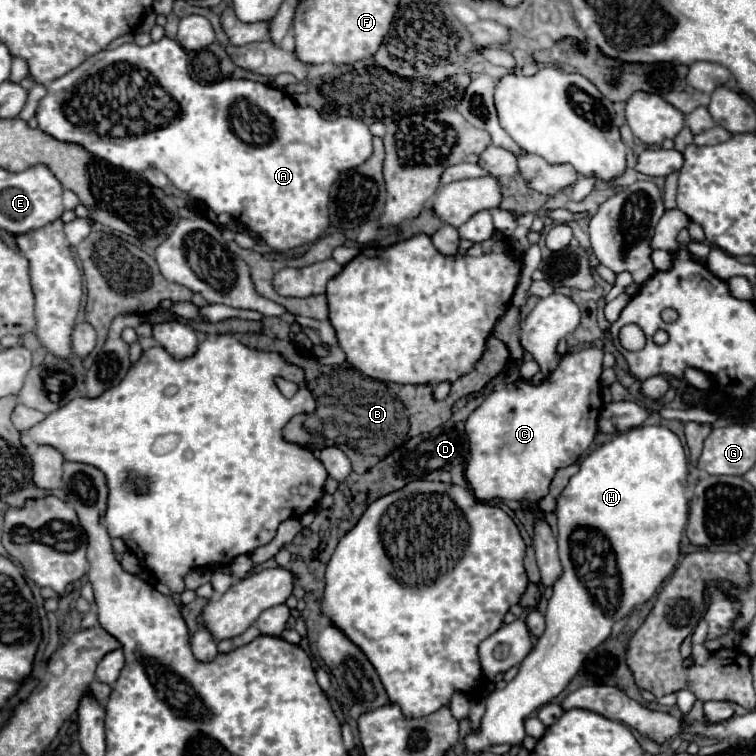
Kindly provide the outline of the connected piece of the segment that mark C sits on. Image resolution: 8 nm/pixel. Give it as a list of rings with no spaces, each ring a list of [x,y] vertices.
[[[593,346],[579,352],[567,352],[561,358],[559,366],[539,386],[533,386],[527,380],[511,382],[503,388],[493,390],[481,402],[481,406],[477,406],[471,412],[465,424],[471,452],[471,458],[465,468],[465,478],[477,500],[487,502],[493,498],[501,498],[501,500],[537,502],[547,494],[555,472],[559,468],[573,464],[579,456],[583,456],[591,448],[597,436],[597,416],[603,408],[601,386],[599,386],[599,376],[603,370],[601,362],[603,362],[603,350]]]

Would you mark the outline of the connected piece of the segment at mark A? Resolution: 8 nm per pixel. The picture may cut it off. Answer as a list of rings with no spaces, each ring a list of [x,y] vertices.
[[[165,36],[159,42],[151,42],[149,46],[143,46],[143,48],[137,46],[135,42],[131,42],[131,44],[121,44],[113,50],[101,50],[101,52],[93,54],[81,66],[71,70],[69,74],[65,74],[61,78],[53,80],[51,84],[47,84],[47,96],[43,100],[39,100],[35,118],[39,122],[39,128],[45,134],[49,134],[49,136],[53,136],[55,140],[61,140],[61,142],[79,144],[87,152],[91,152],[93,156],[97,156],[97,158],[101,158],[101,160],[105,160],[105,162],[109,162],[117,168],[135,170],[135,172],[145,172],[149,166],[159,168],[173,182],[175,188],[179,188],[181,192],[187,192],[195,200],[203,200],[215,214],[227,212],[227,214],[235,216],[235,220],[243,222],[243,226],[247,226],[251,232],[259,234],[277,252],[299,248],[303,244],[311,244],[311,242],[321,238],[321,234],[329,228],[329,208],[327,208],[327,204],[329,204],[331,184],[335,182],[335,178],[339,176],[341,170],[359,166],[373,152],[369,128],[361,120],[355,120],[351,116],[349,118],[337,118],[333,122],[323,120],[317,114],[317,110],[301,108],[293,102],[293,98],[283,94],[281,90],[277,90],[273,86],[265,86],[261,82],[225,78],[225,80],[219,80],[219,82],[213,82],[213,84],[199,84],[189,74],[189,64],[187,64],[185,50],[175,40],[165,38]]]

